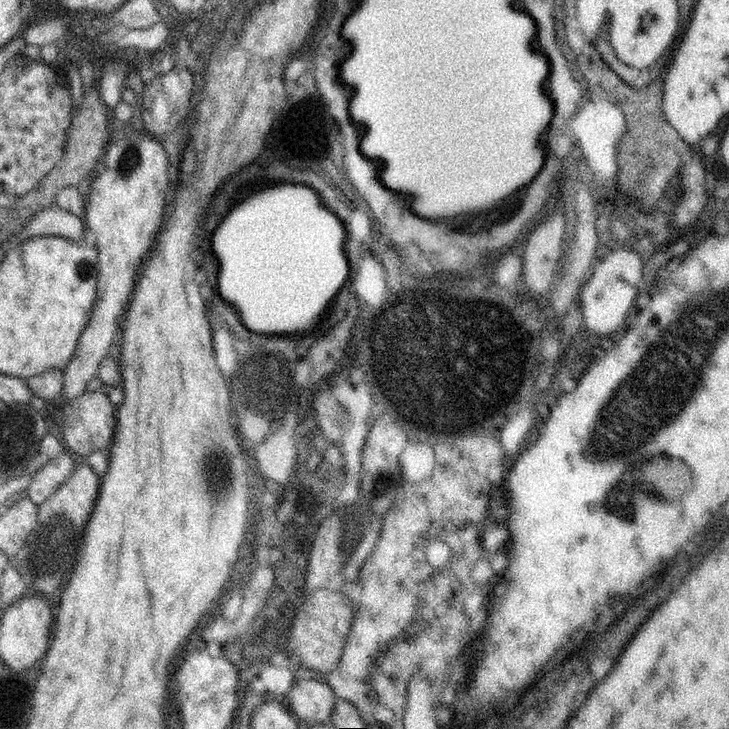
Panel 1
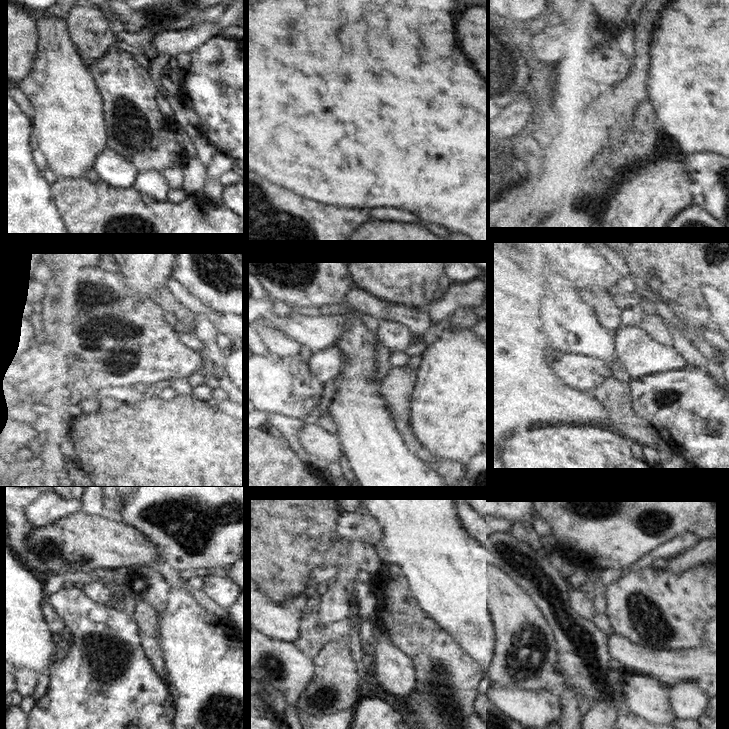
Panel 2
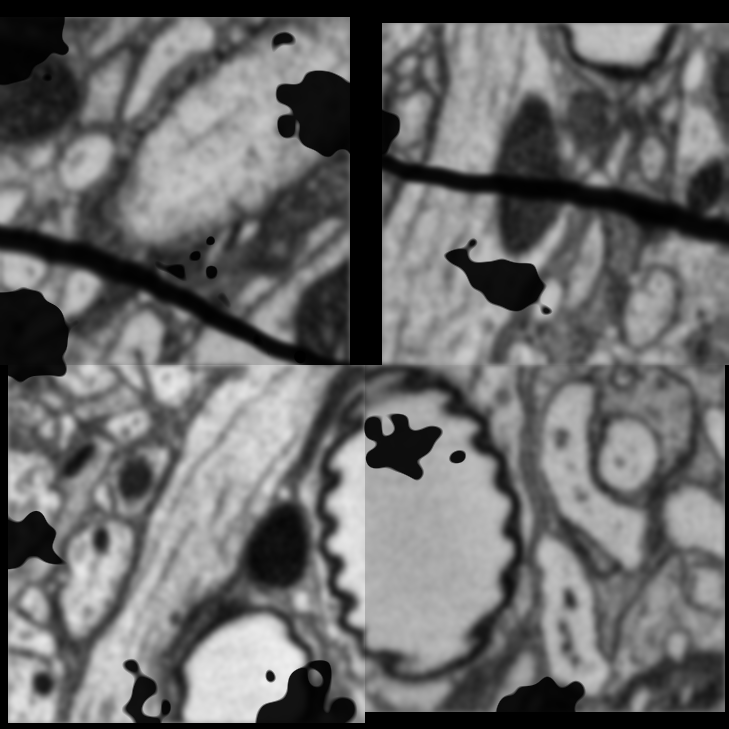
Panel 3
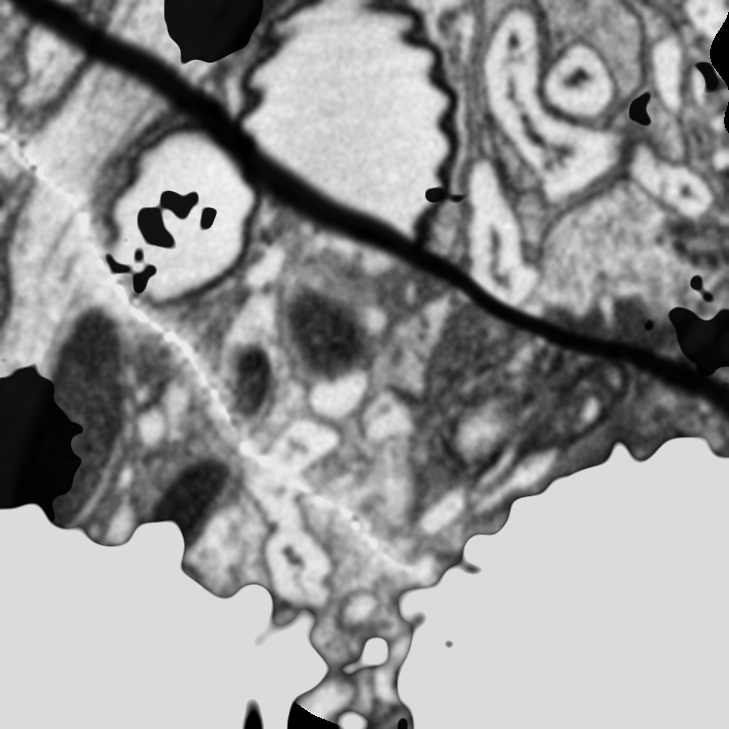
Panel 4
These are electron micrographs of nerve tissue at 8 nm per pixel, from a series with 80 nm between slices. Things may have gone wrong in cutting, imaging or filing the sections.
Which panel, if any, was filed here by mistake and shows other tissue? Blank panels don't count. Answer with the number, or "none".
2

